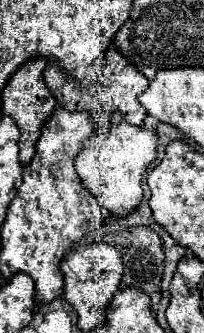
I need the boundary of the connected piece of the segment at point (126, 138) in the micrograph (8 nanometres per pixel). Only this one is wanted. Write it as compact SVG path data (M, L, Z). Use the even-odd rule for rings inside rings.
M113 112L111 116L111 130L107 136L97 138L91 132L85 138L81 152L75 158L75 170L81 176L83 184L95 194L99 204L117 216L127 216L131 210L137 208L143 190L141 178L157 156L157 132L149 128L139 128L123 120L121 112Z

